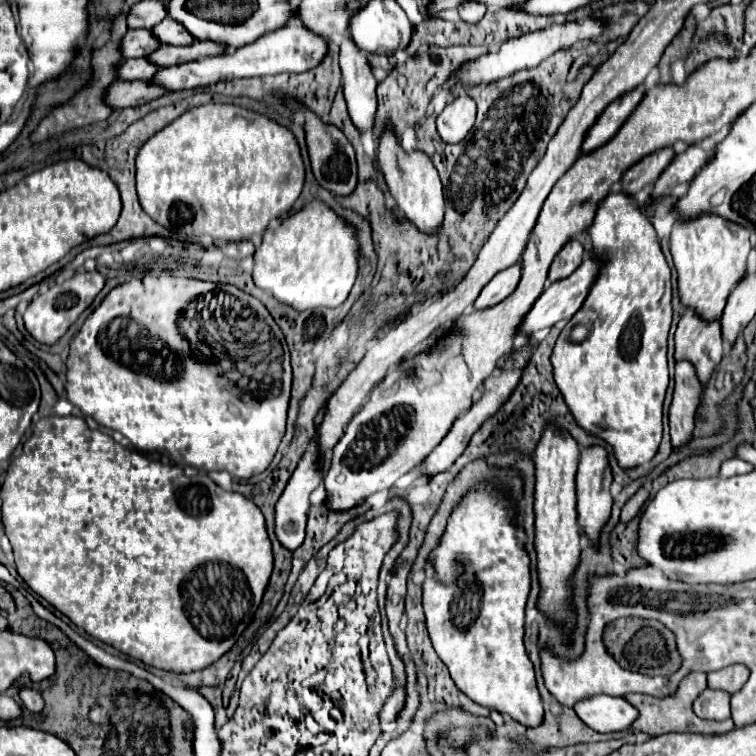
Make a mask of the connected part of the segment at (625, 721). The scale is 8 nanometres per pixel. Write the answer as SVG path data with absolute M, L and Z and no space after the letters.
M596 695L576 703L574 711L580 719L598 733L616 733L628 729L636 719L638 711L624 697Z

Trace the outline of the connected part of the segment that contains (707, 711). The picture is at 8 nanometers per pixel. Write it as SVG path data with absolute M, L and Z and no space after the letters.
M706 688L693 702L693 711L702 719L728 719L730 717L730 695L724 691Z

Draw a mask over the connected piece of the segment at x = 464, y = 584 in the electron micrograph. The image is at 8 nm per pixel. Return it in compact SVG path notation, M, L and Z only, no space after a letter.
M478 485L470 491L450 515L440 547L430 553L434 573L426 573L422 603L432 645L448 667L456 687L486 709L508 715L524 727L538 727L544 719L544 709L536 687L534 665L524 647L524 607L530 593L530 559L520 547L524 531L516 527L510 517L510 503L500 491L486 485Z

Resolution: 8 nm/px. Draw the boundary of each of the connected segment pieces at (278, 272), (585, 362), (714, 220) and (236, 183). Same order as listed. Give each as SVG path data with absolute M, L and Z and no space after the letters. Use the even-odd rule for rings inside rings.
M310 201L300 211L288 215L282 219L280 227L274 231L264 233L262 245L254 253L256 265L254 265L254 283L272 293L278 301L292 305L298 311L314 309L314 307L338 307L346 301L350 295L356 277L358 277L358 261L360 261L360 241L358 241L358 229L338 215L332 207L328 207L324 201Z
M620 191L608 193L608 197L600 201L588 235L594 245L594 255L604 259L604 267L600 269L600 275L582 309L562 329L550 363L554 367L556 385L560 387L564 403L568 403L576 423L580 423L586 431L602 433L602 439L612 447L622 469L642 467L658 453L662 439L662 401L668 387L666 337L672 321L670 267L666 265L656 241L656 231L646 221L642 207ZM578 325L588 329L588 335L582 341L572 339L572 331Z
M702 215L694 221L676 221L670 235L670 251L678 271L678 293L684 307L694 309L702 319L720 319L730 291L748 271L750 253L748 229L718 215Z
M208 103L208 105L186 111L182 117L178 117L176 121L166 125L162 131L158 131L154 137L150 137L144 143L144 147L138 151L138 157L136 157L136 189L138 189L138 199L140 199L144 213L150 219L154 219L156 223L160 223L162 227L170 229L174 233L174 237L180 241L194 241L202 235L212 235L212 237L226 239L226 241L242 241L242 239L250 239L254 233L264 233L270 219L278 219L282 213L286 213L294 205L294 201L298 199L298 195L302 191L302 185L304 185L304 163L302 163L300 149L296 145L292 131L288 131L286 127L280 127L278 123L274 123L258 113L246 111L236 105Z

